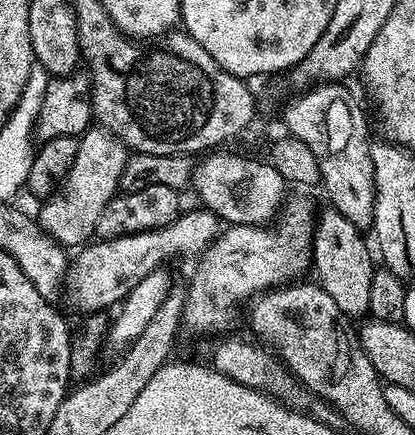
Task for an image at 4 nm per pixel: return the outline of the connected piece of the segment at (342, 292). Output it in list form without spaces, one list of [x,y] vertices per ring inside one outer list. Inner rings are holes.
[[[328,207],[327,212],[320,211],[315,221],[315,243],[313,245],[313,272],[316,272],[319,287],[337,302],[337,310],[341,310],[348,318],[366,317],[369,313],[369,285],[373,282],[376,265],[371,264],[373,252],[367,249],[363,241],[364,233],[345,214],[336,208]]]

